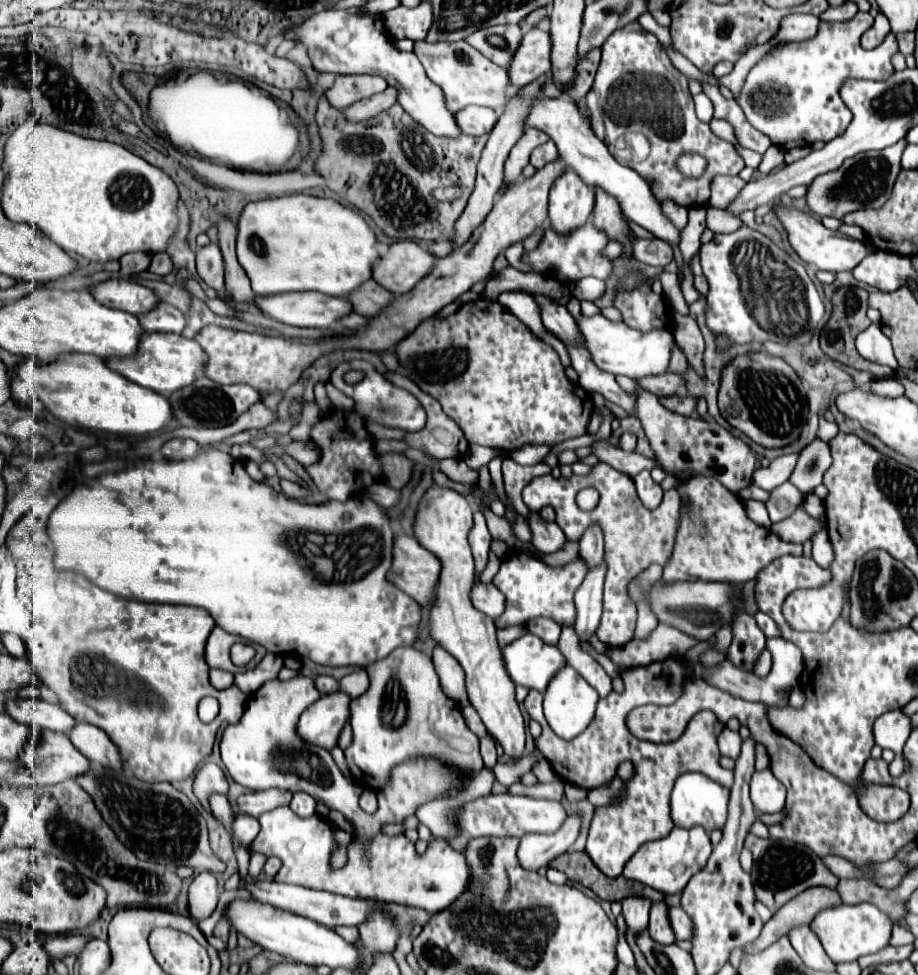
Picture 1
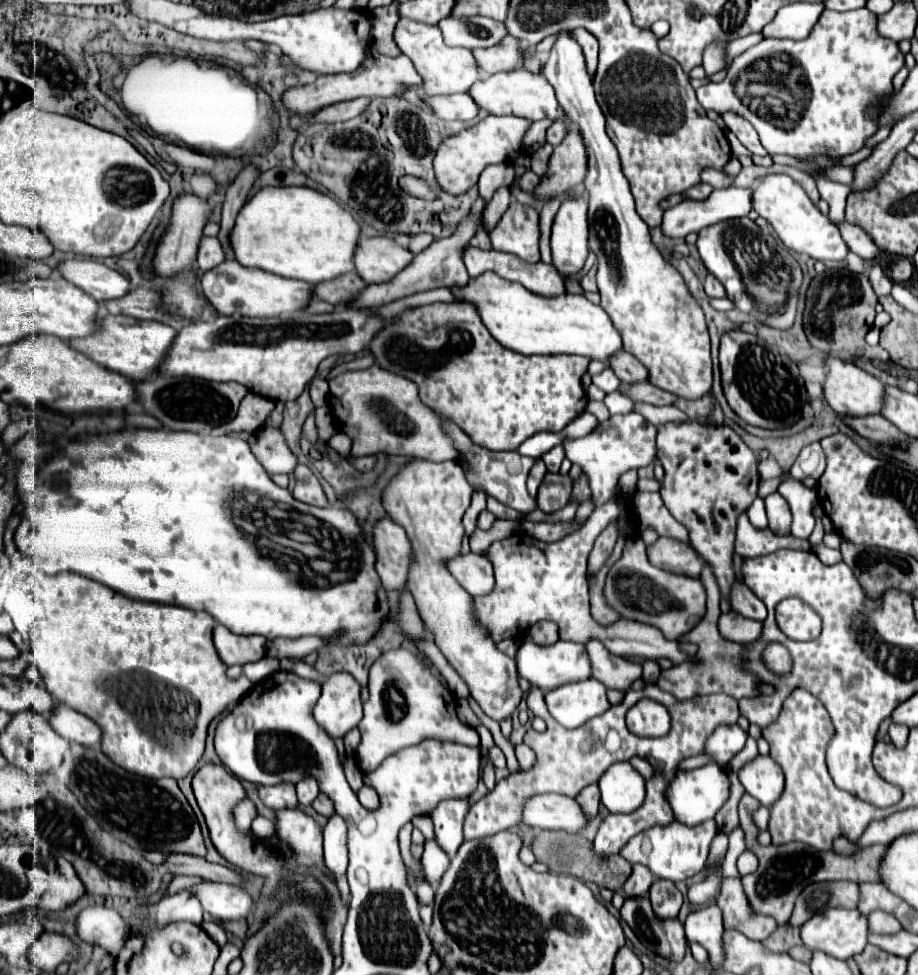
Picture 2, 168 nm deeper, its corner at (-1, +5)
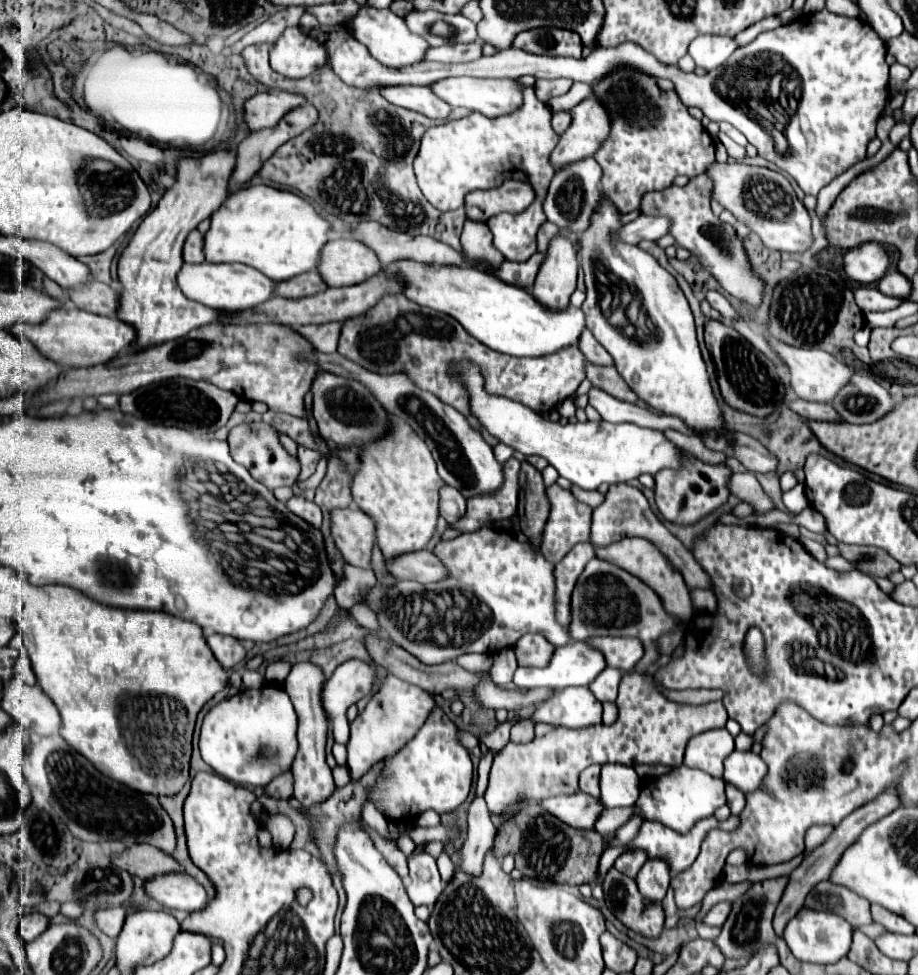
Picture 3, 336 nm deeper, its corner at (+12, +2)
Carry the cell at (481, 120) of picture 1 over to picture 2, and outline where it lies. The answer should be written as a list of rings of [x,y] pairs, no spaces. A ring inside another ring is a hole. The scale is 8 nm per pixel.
[[[441,94],[441,96],[421,96],[427,102],[427,108],[441,120],[473,120],[479,114],[469,94]]]

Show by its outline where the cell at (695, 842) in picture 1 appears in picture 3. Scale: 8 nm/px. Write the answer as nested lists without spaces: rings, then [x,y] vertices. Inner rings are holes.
[[[730,815],[726,821],[716,821],[714,817],[708,817],[708,819],[700,819],[686,835],[680,835],[680,833],[674,833],[672,829],[666,829],[666,827],[662,827],[662,825],[658,825],[656,821],[644,821],[642,823],[642,827],[640,827],[640,831],[638,831],[638,835],[628,843],[628,845],[624,845],[624,847],[608,847],[608,849],[604,849],[604,853],[602,853],[602,861],[600,861],[600,873],[602,875],[606,875],[612,867],[614,867],[614,861],[622,855],[622,853],[626,853],[626,851],[630,851],[630,849],[642,849],[642,851],[646,851],[646,855],[648,855],[648,859],[664,859],[668,865],[670,865],[670,873],[672,875],[676,875],[676,873],[682,873],[682,871],[686,871],[694,861],[696,861],[696,857],[698,857],[698,853],[700,853],[700,843],[702,843],[702,839],[706,837],[706,833],[710,831],[710,829],[724,829],[724,831],[732,831],[732,829],[738,829],[738,825],[740,825],[740,817],[736,817],[736,815]]]

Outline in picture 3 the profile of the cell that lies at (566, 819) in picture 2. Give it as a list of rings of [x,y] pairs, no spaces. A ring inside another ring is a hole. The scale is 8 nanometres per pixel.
[[[584,793],[550,797],[550,799],[544,799],[540,805],[550,815],[554,815],[556,819],[560,819],[562,823],[574,829],[594,829],[594,823],[604,809],[604,805],[598,799],[586,797]]]

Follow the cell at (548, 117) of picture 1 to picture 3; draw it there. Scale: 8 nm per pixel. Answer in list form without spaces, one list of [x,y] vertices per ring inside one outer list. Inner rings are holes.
[[[450,77],[432,85],[434,93],[442,97],[452,107],[466,107],[470,111],[478,111],[490,119],[508,115],[522,107],[522,91],[524,85],[516,79],[476,79],[476,77]]]

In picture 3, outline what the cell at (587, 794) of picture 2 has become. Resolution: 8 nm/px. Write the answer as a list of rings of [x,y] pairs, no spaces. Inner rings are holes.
[[[592,765],[580,773],[580,791],[586,795],[598,795],[598,769],[600,765]]]

